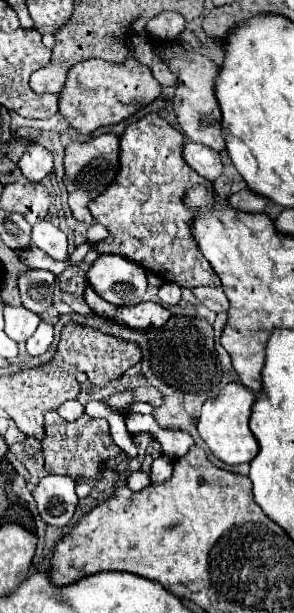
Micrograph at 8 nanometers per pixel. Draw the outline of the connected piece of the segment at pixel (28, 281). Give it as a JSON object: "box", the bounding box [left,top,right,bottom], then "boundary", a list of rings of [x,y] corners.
{"box":[19,270,55,314],"boundary":[[[29,270],[19,278],[21,302],[27,310],[41,314],[53,304],[55,276],[49,270]]]}

